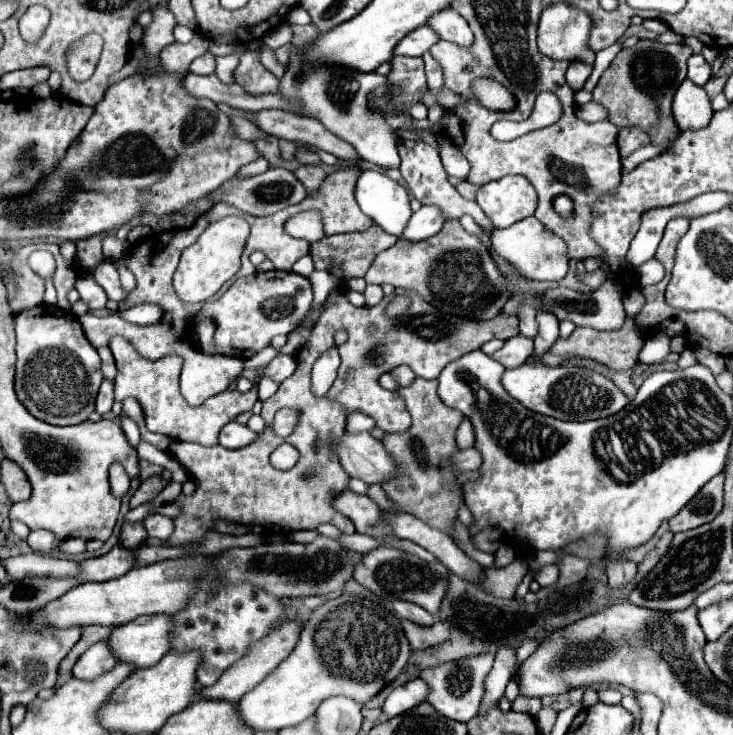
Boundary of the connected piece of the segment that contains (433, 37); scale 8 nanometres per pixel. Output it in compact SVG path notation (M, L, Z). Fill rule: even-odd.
M428 25L418 27L416 31L408 33L396 47L394 55L410 55L410 57L422 57L434 43L438 43L440 37L434 29L430 29Z

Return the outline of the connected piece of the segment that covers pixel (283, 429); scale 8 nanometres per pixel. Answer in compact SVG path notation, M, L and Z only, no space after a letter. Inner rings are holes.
M282 409L276 413L274 423L272 423L272 431L280 437L288 437L294 431L294 425L298 423L298 413L294 413L292 409Z

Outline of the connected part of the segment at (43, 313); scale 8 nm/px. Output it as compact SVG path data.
M36 305L32 309L24 309L22 313L14 315L16 325L16 395L22 401L26 409L36 419L42 419L50 425L76 425L88 419L88 415L94 411L96 393L102 383L102 371L100 371L100 357L96 349L86 339L80 321L70 313L56 305Z

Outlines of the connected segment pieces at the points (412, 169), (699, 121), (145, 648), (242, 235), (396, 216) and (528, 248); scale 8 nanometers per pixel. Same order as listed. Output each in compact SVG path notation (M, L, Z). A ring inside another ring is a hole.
M398 141L398 151L400 151L400 159L402 159L402 163L400 163L402 177L406 179L406 183L408 183L410 191L412 191L412 195L414 195L418 201L422 201L424 205L438 205L438 207L442 207L448 219L458 219L458 217L462 217L464 213L468 213L468 215L474 217L474 221L476 221L478 225L482 225L482 227L486 227L486 229L490 229L490 231L494 229L494 227L490 225L490 219L488 219L488 217L484 215L484 211L478 207L478 203L464 199L464 197L456 191L456 187L450 185L448 175L446 175L444 165L442 165L442 159L440 159L440 155L438 155L438 149L434 149L432 145L426 145L424 141Z
M684 79L672 101L672 115L674 115L676 125L682 131L686 131L686 129L706 127L710 123L714 111L712 111L706 91L698 85L694 85L692 81Z
M142 615L116 627L108 641L120 661L136 667L152 667L172 649L172 617Z
M224 217L212 223L198 241L182 253L180 265L174 273L174 289L178 297L186 303L198 303L210 299L228 279L234 277L240 263L240 249L248 237L250 227L242 217Z
M366 169L356 183L354 197L360 209L390 235L400 237L412 217L408 191L382 171Z
M526 217L506 229L494 229L492 247L502 259L512 263L522 277L528 277L528 279L559 281L566 276L569 269L566 243L558 235L548 231L536 217Z

